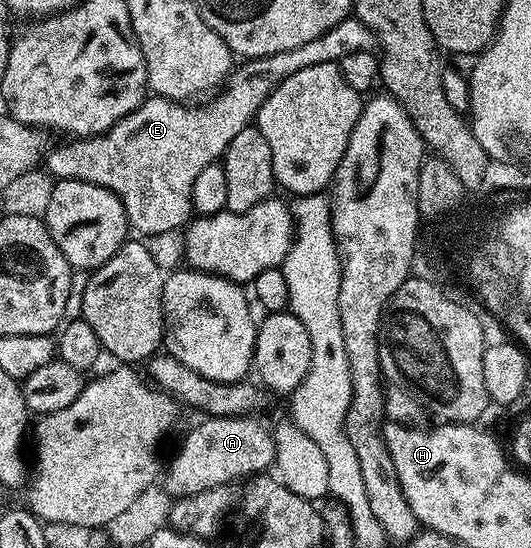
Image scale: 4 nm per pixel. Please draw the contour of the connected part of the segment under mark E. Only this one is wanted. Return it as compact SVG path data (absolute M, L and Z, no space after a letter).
M348 16L332 31L324 31L324 35L304 43L304 47L292 47L292 51L280 51L271 57L246 59L231 72L225 86L213 94L205 103L183 103L169 101L167 97L157 95L147 96L136 111L124 115L106 133L99 137L79 137L67 140L67 145L51 148L44 158L44 169L51 173L51 178L67 181L76 179L84 183L96 183L108 191L112 191L120 199L126 212L129 228L143 238L158 237L161 233L170 233L173 229L181 230L191 220L192 186L204 167L215 164L226 152L228 143L240 135L240 131L251 128L252 122L258 116L258 108L268 99L268 95L288 75L296 75L304 67L316 67L320 63L337 63L344 59L344 55L353 55L356 51L374 53L376 42L374 33L360 23L356 16Z

